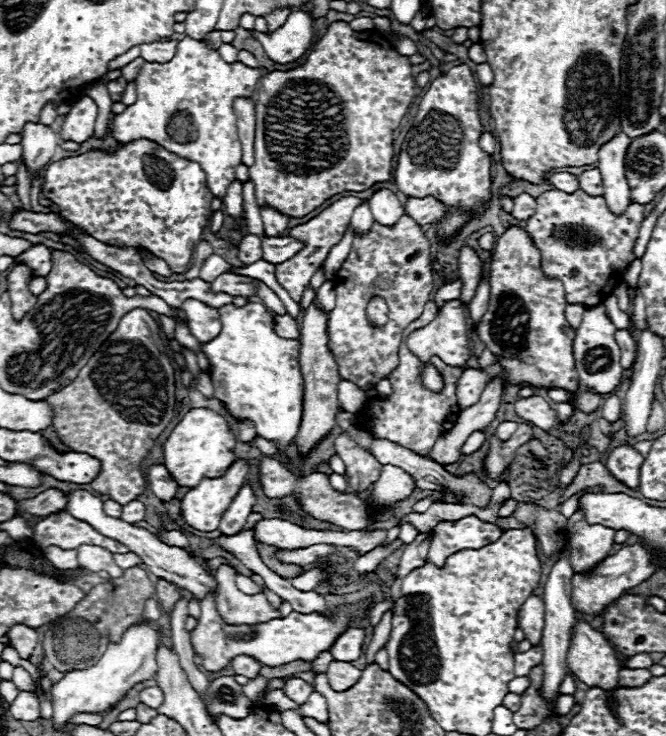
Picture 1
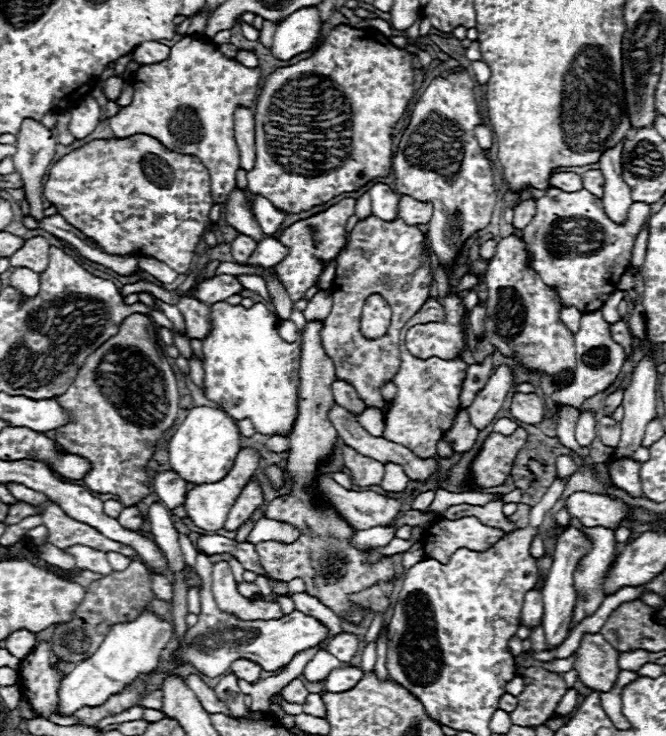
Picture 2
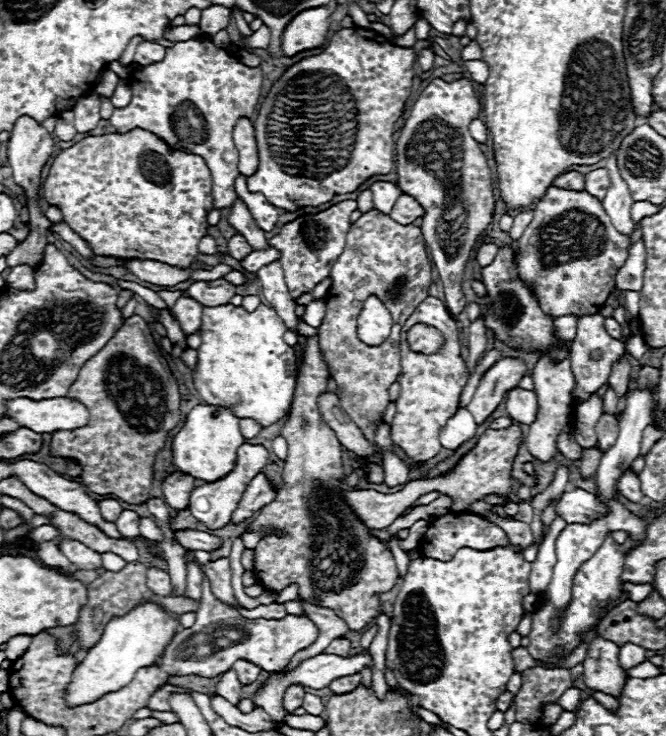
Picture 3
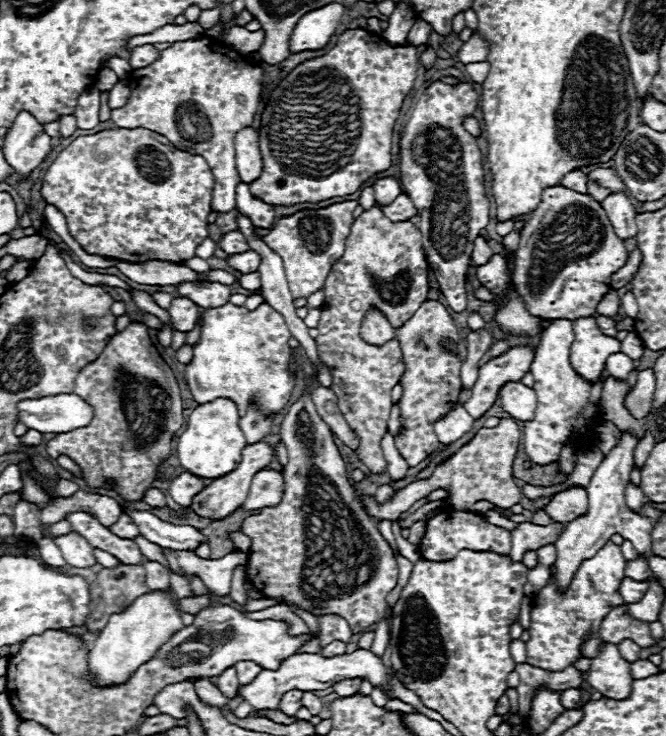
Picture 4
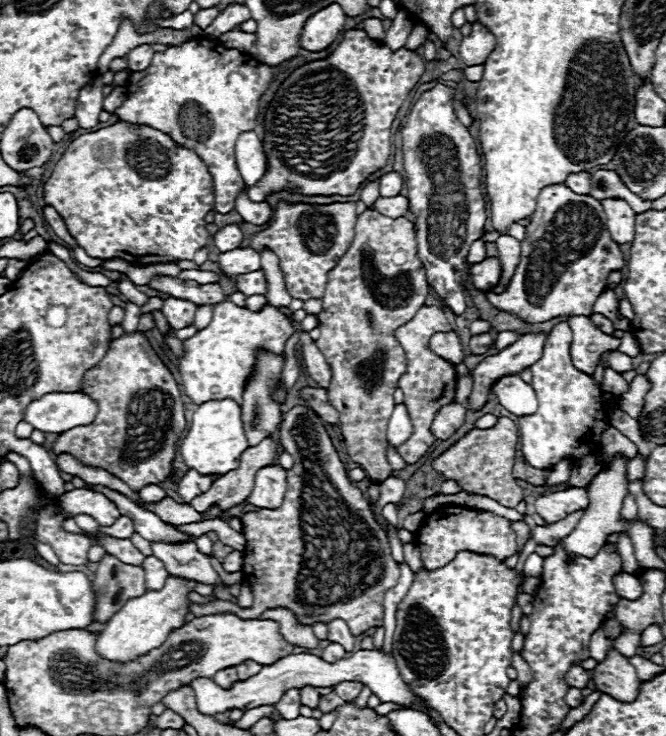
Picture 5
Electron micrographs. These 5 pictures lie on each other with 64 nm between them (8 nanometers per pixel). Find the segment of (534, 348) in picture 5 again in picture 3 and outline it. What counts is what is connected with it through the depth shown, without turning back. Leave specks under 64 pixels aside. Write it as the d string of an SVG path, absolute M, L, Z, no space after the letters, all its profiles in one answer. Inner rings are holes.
M500 358L492 368L488 368L488 372L484 372L472 402L466 406L466 410L472 412L476 424L484 422L496 410L504 394L518 386L524 374L526 362L522 358Z

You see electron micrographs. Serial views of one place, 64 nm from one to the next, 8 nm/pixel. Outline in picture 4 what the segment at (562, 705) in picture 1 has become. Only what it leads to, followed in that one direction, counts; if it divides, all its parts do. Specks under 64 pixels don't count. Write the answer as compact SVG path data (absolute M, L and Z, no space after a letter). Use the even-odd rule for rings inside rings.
M568 688L568 690L564 690L562 692L562 704L564 704L564 708L578 708L580 704L582 704L582 692L578 690L578 688Z

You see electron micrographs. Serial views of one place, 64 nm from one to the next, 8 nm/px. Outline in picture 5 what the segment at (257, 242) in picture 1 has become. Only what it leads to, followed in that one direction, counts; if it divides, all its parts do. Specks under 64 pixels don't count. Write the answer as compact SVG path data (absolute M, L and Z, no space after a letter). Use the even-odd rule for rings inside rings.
M228 224L224 228L220 228L216 234L214 234L214 244L220 252L228 252L228 250L234 250L234 248L240 248L242 244L242 232L240 232L240 226L236 224Z

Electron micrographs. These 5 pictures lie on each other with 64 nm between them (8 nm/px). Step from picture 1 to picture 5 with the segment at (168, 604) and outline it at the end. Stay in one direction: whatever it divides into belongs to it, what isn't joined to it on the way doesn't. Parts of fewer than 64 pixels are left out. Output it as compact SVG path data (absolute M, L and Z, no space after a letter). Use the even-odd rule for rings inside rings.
M146 556L142 568L146 572L146 588L148 590L160 590L168 578L164 564L156 556Z

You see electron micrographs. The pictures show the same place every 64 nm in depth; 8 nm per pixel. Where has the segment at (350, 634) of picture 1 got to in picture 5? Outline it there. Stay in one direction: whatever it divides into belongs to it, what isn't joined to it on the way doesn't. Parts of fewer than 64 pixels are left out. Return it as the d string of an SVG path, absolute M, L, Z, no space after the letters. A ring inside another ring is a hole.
M330 644L330 646L324 648L322 660L328 660L328 662L332 664L332 660L340 660L340 658L344 658L344 656L346 656L346 652L344 652L344 648L342 648L340 644Z

